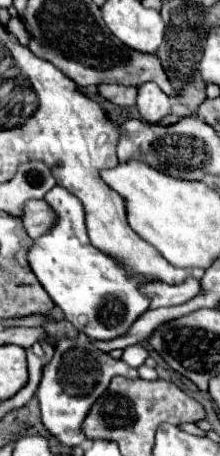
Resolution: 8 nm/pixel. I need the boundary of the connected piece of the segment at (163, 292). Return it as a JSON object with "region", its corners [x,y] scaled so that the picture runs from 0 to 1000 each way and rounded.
{"region":[[[850,607],[850,616],[814,625],[759,625],[759,621],[659,625],[650,643],[686,651],[677,678],[714,678],[714,673],[777,673],[777,669],[841,664],[868,651],[895,651],[905,643],[923,643],[923,629],[886,607]]]}

